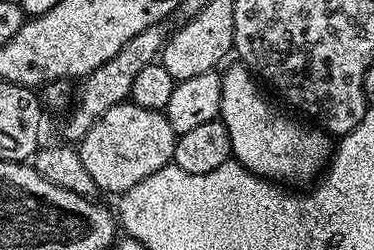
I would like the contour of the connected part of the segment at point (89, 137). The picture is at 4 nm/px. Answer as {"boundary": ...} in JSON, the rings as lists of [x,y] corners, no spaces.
{"boundary":[[[124,103],[109,107],[109,111],[89,127],[77,148],[81,163],[85,163],[85,171],[89,171],[96,190],[103,192],[104,189],[118,195],[141,183],[141,179],[149,179],[153,171],[161,171],[161,167],[172,164],[176,136],[173,127],[169,127],[166,112]]]}

